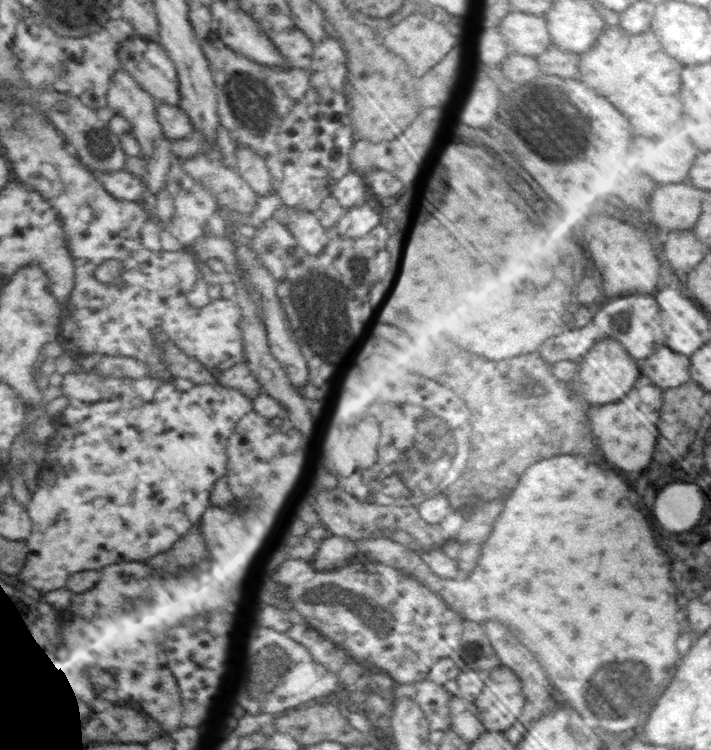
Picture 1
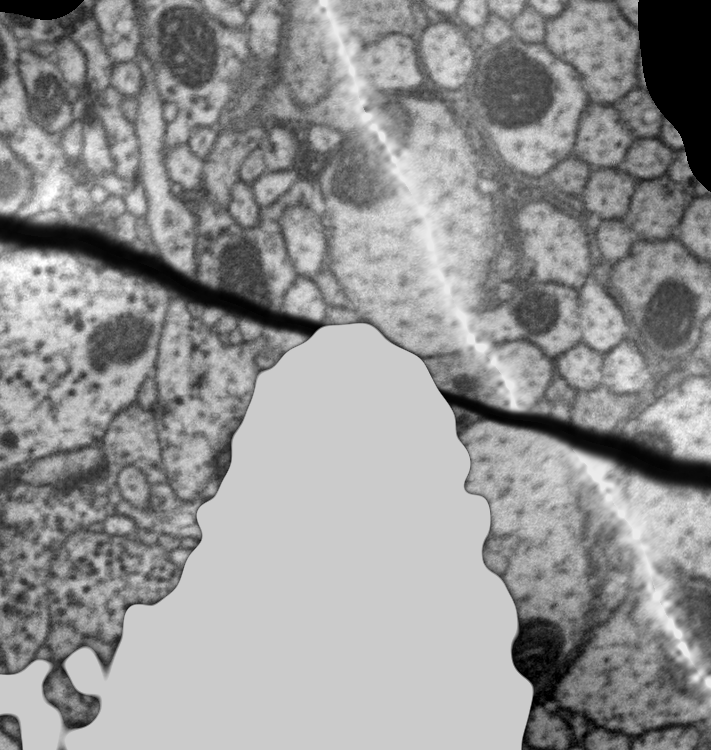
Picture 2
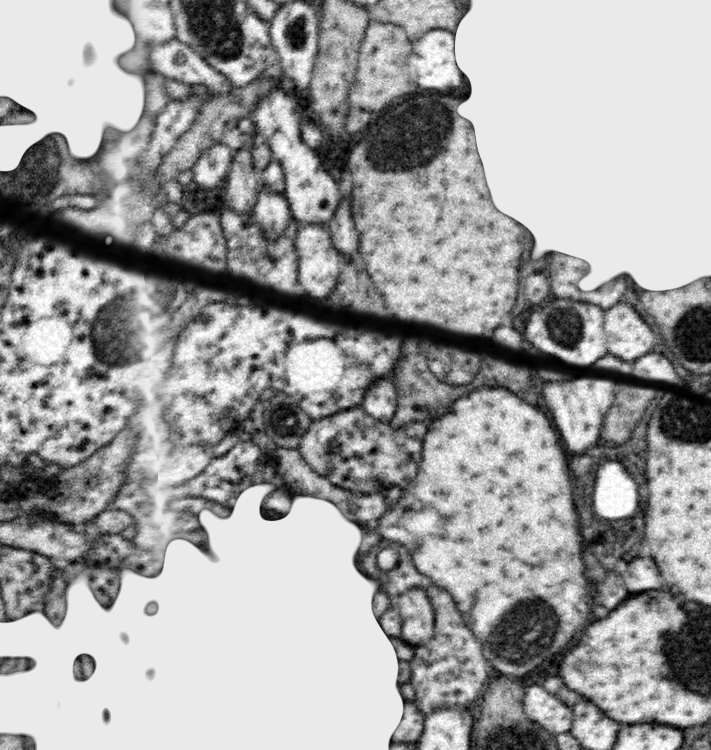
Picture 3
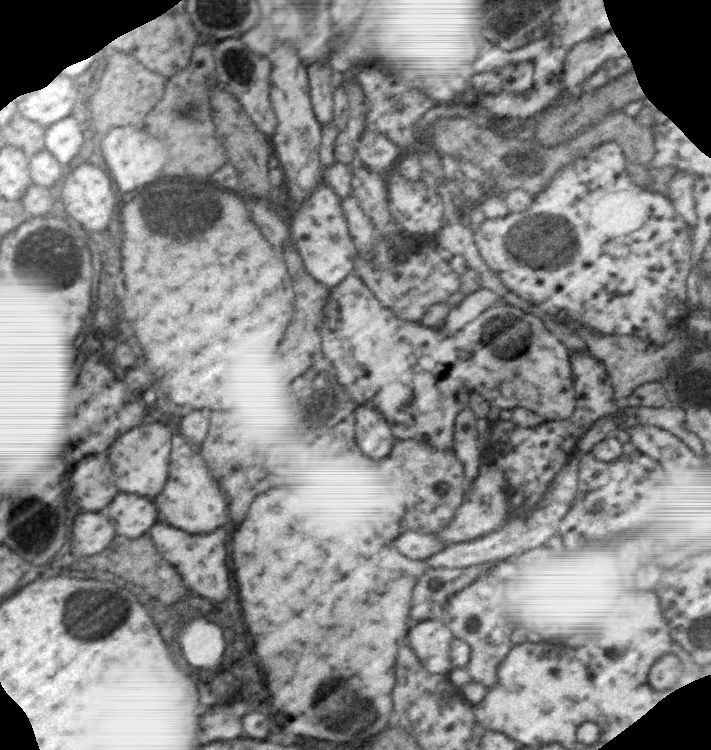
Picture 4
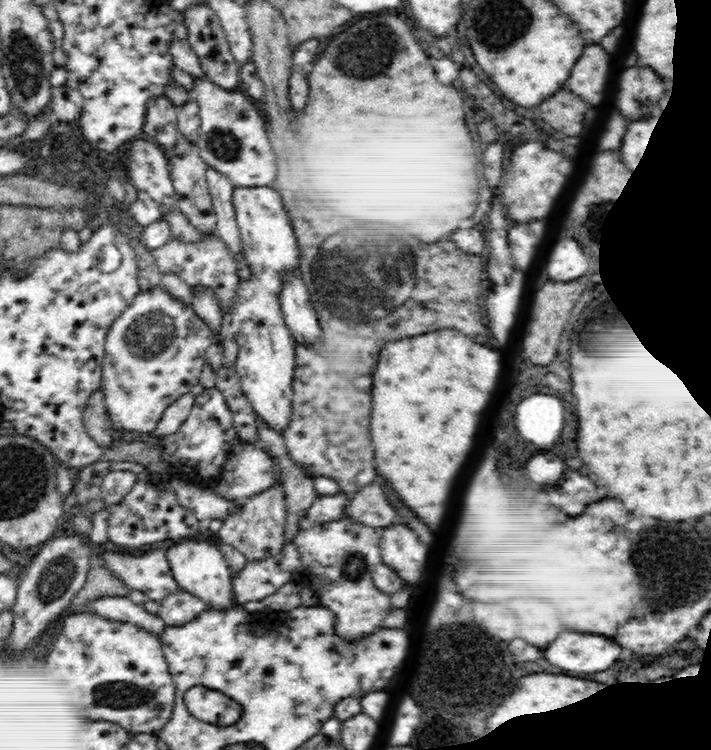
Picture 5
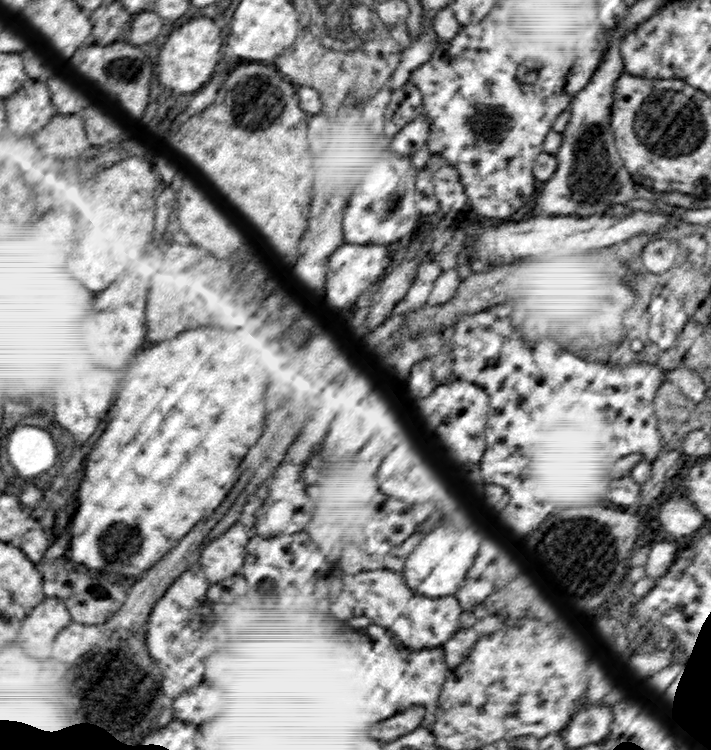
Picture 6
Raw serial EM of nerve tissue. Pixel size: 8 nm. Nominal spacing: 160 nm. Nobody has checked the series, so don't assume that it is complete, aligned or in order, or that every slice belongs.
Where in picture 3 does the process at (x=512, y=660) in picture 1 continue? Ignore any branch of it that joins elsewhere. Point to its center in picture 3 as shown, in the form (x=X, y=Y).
(x=451, y=672)

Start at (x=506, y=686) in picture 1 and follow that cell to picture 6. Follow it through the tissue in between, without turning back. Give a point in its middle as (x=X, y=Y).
(x=221, y=558)

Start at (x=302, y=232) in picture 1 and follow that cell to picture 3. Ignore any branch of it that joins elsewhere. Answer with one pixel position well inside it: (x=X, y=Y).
(x=271, y=210)

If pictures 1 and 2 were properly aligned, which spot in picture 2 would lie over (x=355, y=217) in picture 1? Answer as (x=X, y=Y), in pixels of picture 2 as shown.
(x=285, y=169)

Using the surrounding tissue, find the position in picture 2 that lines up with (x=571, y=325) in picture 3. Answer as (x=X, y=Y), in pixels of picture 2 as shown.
(x=542, y=312)

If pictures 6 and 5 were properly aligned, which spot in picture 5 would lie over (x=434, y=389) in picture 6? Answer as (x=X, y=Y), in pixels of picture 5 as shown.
(x=158, y=309)

